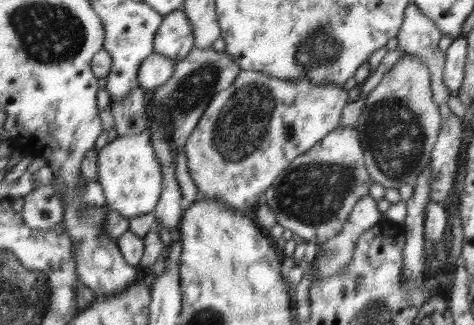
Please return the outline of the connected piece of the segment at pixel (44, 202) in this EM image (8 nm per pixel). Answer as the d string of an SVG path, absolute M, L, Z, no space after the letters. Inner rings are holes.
M52 183L36 186L21 202L23 219L32 229L50 229L58 224L64 215L61 199L56 195Z

